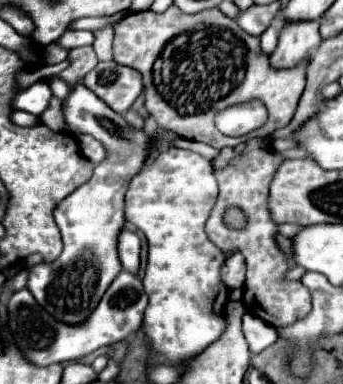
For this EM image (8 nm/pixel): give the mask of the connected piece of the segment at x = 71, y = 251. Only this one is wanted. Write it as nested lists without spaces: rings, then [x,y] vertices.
[[[75,84],[69,90],[69,96],[63,102],[63,116],[67,130],[77,130],[77,134],[91,134],[97,138],[109,150],[109,162],[97,164],[93,178],[55,208],[55,222],[63,236],[63,252],[51,264],[33,266],[27,288],[53,318],[75,326],[89,318],[109,284],[121,272],[117,234],[125,224],[123,198],[131,178],[143,166],[147,156],[147,138],[141,130],[137,132],[129,128],[121,114],[113,112],[83,84]]]

